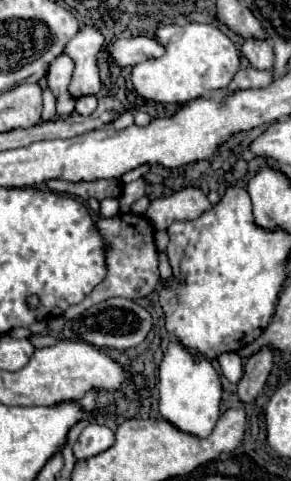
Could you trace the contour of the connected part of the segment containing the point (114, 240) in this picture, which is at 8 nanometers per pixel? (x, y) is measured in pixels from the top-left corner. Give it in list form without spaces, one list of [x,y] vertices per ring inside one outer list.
[[[119,213],[111,219],[99,219],[97,221],[97,229],[99,235],[105,243],[107,255],[107,275],[105,279],[79,303],[79,305],[71,305],[65,313],[63,319],[75,319],[79,313],[83,313],[85,309],[89,309],[91,305],[97,305],[99,301],[111,299],[111,297],[127,297],[127,299],[141,299],[147,297],[159,279],[159,269],[157,269],[157,247],[155,247],[155,237],[153,237],[153,227],[149,225],[149,221],[143,215],[135,215],[135,213]]]

